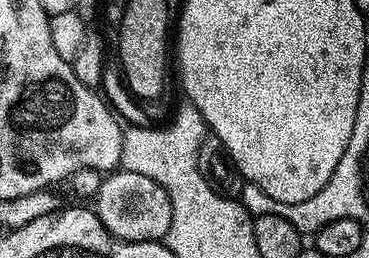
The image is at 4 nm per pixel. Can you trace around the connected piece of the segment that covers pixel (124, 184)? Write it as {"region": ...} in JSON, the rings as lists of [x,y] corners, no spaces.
{"region":[[[120,168],[101,177],[94,209],[107,230],[124,242],[159,242],[168,237],[172,219],[170,196],[166,196],[166,188],[162,188],[162,184],[154,184],[150,176]]]}

